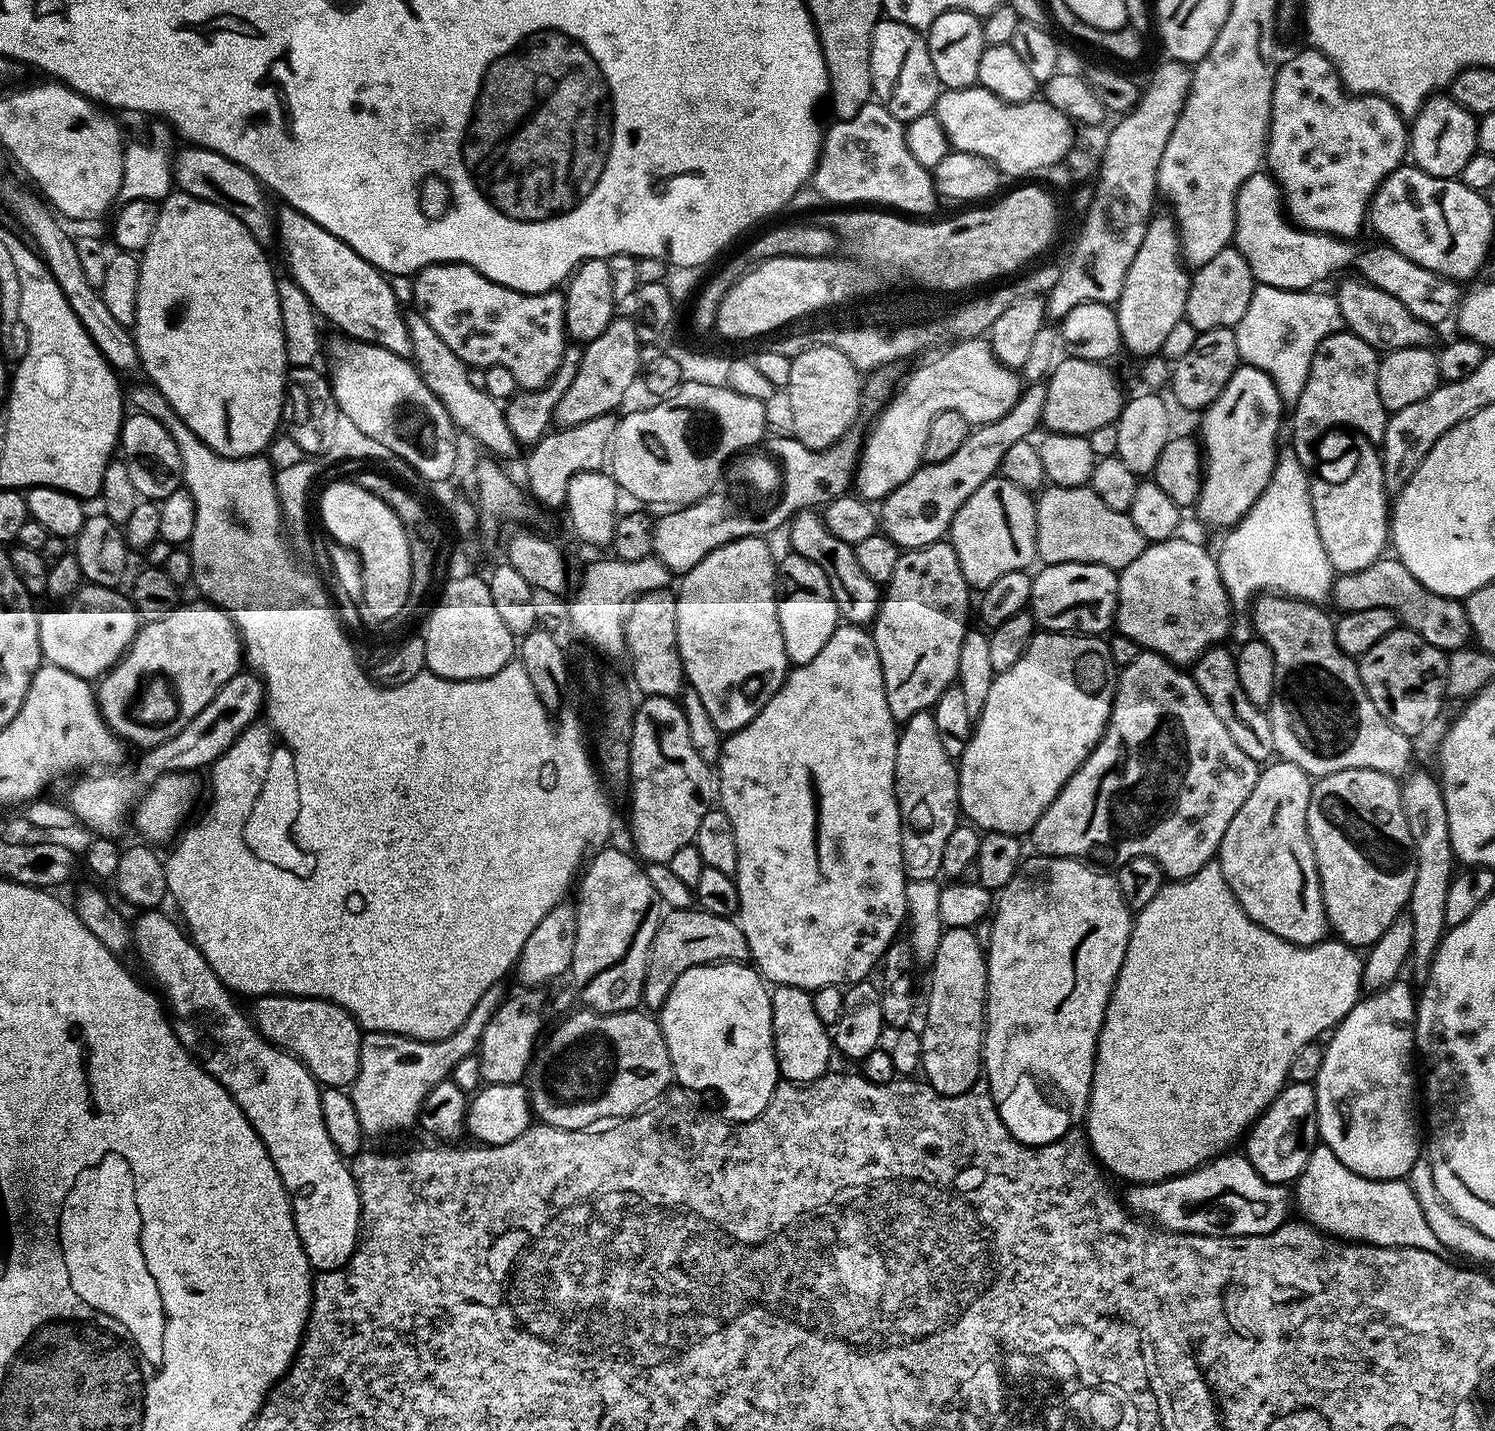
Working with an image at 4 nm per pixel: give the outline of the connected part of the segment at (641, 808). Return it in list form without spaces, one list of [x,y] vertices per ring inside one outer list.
[[[644,696],[641,701],[641,704],[637,703],[634,708],[632,734],[628,741],[628,779],[630,781],[630,789],[632,788],[632,840],[636,843],[636,849],[634,849],[635,855],[641,861],[648,864],[667,864],[670,858],[674,858],[674,854],[678,854],[678,850],[682,850],[682,846],[695,841],[698,834],[698,826],[702,823],[702,818],[706,818],[709,808],[713,807],[714,772],[710,764],[703,761],[698,756],[697,751],[694,750],[693,743],[690,742],[690,733],[687,730],[687,720],[684,717],[684,711],[673,697]]]

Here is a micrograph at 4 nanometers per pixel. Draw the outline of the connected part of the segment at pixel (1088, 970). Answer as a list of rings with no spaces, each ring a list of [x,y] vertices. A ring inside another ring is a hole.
[[[1039,854],[1030,856],[1021,863],[1019,870],[1014,874],[1014,878],[1010,878],[1008,885],[999,889],[998,899],[994,904],[994,915],[990,920],[992,936],[986,945],[988,1002],[986,1005],[982,1072],[986,1077],[988,1091],[992,1093],[992,1100],[996,1104],[996,1109],[1006,1126],[1006,1130],[1010,1130],[1010,1134],[1019,1144],[1039,1146],[1041,1144],[1053,1144],[1055,1140],[1062,1139],[1063,1136],[1067,1136],[1077,1127],[1076,1123],[1079,1120],[1081,1123],[1085,1119],[1090,1090],[1092,1089],[1096,1043],[1102,1030],[1106,1006],[1110,1002],[1112,991],[1116,985],[1118,970],[1122,970],[1122,962],[1126,958],[1126,946],[1130,942],[1134,912],[1124,901],[1124,895],[1120,892],[1120,885],[1109,873],[1108,876],[1104,873],[1107,871],[1101,870],[1083,859],[1071,856],[1042,856]]]

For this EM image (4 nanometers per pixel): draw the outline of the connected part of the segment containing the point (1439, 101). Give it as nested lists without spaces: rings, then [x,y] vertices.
[[[1437,94],[1428,97],[1410,120],[1410,156],[1415,167],[1426,174],[1459,177],[1460,172],[1478,151],[1476,146],[1477,117],[1470,110],[1458,106],[1451,95]]]

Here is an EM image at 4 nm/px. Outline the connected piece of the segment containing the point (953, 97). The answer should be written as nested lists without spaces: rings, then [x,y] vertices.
[[[979,86],[950,88],[936,99],[934,114],[955,151],[986,158],[1005,177],[1028,178],[1031,172],[1043,173],[1059,165],[1074,148],[1073,121],[1043,98],[1011,104]]]

